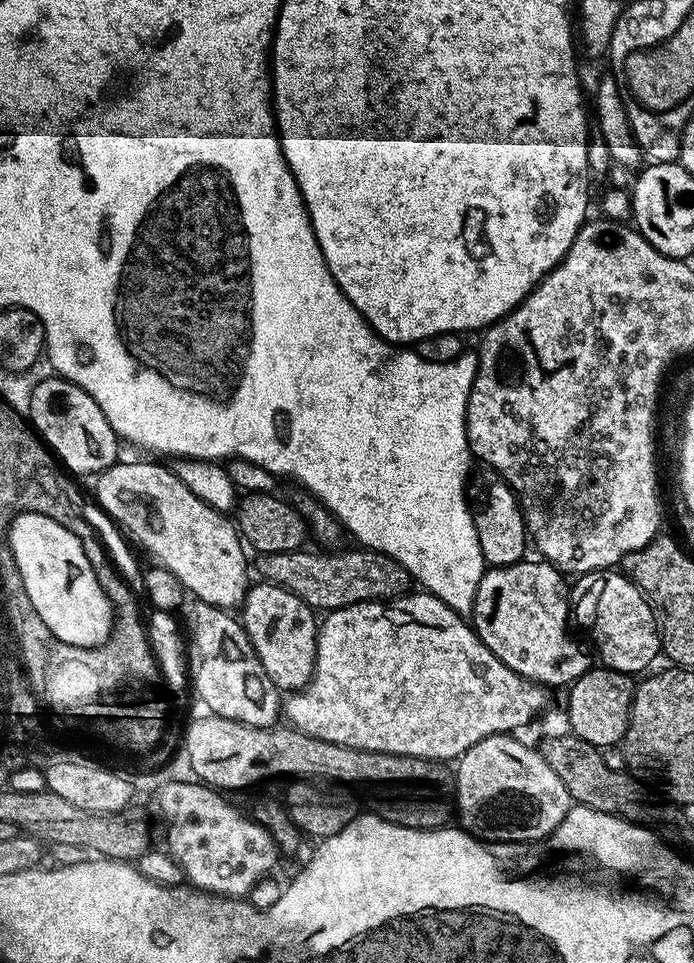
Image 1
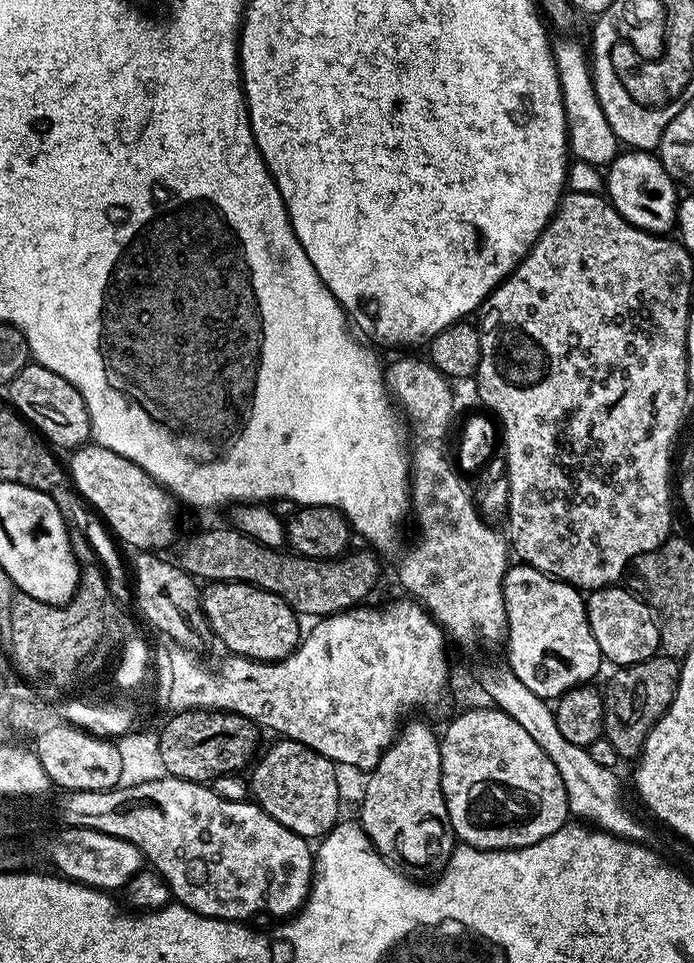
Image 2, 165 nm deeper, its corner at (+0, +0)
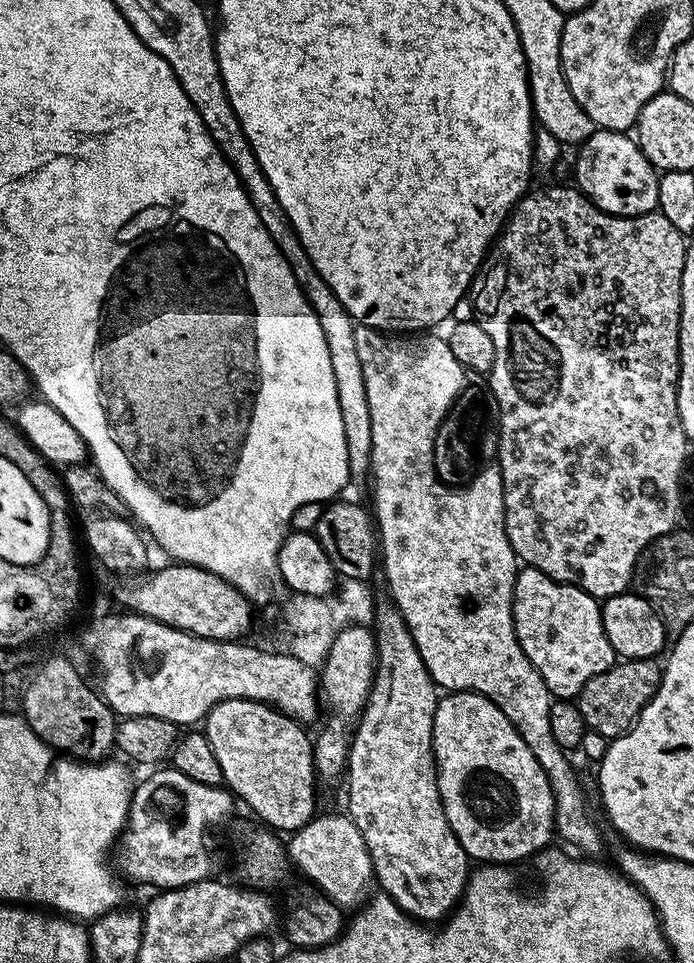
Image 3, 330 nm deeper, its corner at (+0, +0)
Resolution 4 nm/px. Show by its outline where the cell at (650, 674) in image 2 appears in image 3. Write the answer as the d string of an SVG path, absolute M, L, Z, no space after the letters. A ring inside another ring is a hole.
M655 659L625 660L613 664L610 670L590 678L586 686L582 686L574 703L580 707L584 719L584 727L589 733L597 732L600 736L615 738L629 732L644 707L651 702L660 688L662 675L661 665Z

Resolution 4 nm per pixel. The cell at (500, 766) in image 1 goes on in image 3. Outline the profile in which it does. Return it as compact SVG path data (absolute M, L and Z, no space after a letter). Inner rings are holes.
M449 691L447 694L441 695L436 701L432 753L436 759L436 781L438 782L444 813L458 838L458 842L464 847L464 853L473 861L480 860L476 862L483 862L485 865L512 866L515 865L515 860L524 860L527 856L528 859L535 857L537 852L544 851L553 843L556 827L556 807L554 806L554 794L548 781L548 775L544 773L542 766L538 766L538 758L534 758L534 754L530 754L530 746L526 746L526 742L522 742L522 738L510 722L510 718L506 718L506 714L502 714L502 710L498 710L498 706L494 706L494 702L490 702L485 696L480 696L476 692Z

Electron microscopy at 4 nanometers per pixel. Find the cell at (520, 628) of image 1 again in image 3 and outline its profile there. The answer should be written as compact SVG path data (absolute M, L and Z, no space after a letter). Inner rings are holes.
M521 567L516 573L516 585L512 591L512 621L518 642L530 658L534 670L542 674L542 682L546 682L548 691L556 698L575 698L579 696L582 686L590 682L598 674L610 670L617 663L618 657L606 638L606 630L602 626L601 605L597 597L576 588L572 584L560 584L537 568Z

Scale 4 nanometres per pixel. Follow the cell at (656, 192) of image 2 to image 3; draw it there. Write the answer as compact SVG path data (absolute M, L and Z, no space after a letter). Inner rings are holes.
M596 130L578 151L574 184L596 207L612 216L641 216L657 211L660 176L628 132Z

